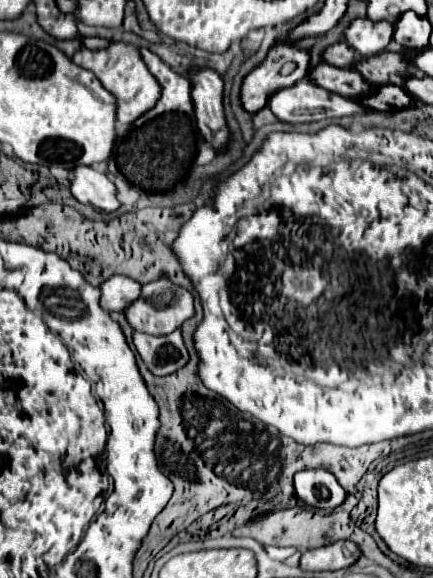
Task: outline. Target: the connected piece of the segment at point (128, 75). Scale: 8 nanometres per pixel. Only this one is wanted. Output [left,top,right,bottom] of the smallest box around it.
[72,42,161,140]

